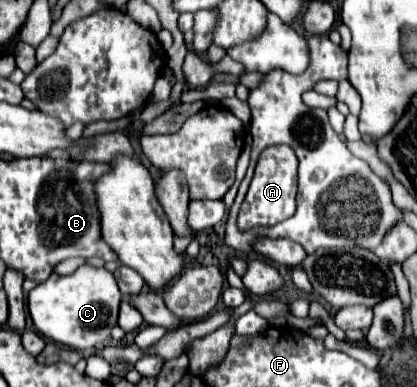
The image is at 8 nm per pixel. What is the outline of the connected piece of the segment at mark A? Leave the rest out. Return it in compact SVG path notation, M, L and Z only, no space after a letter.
M270 146L260 154L254 178L240 208L238 228L248 230L254 226L274 226L296 212L296 164L298 160L290 146Z

